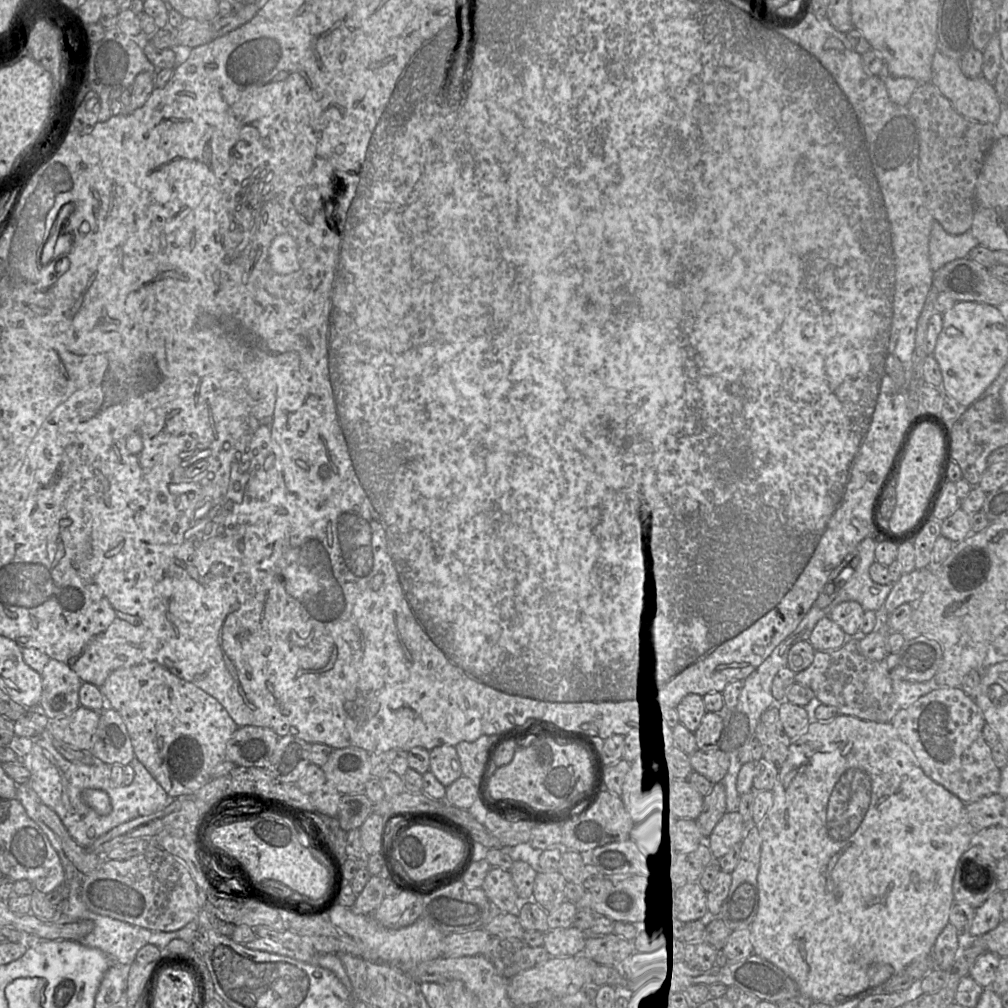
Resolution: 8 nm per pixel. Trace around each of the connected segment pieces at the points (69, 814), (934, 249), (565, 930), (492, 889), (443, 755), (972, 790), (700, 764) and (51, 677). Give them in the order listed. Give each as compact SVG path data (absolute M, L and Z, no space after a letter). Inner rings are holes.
M40 736L34 737L29 758L23 758L24 765L31 772L30 785L43 804L53 810L61 819L70 836L81 847L89 847L97 838L112 828L139 816L161 810L170 797L147 769L134 758L128 765L81 764L67 760L53 746ZM86 789L105 791L111 801L111 812L100 815L83 798Z
M935 221L929 241L932 269L935 272L950 261L966 257L970 250L978 244L978 240L969 231L962 234L951 234Z
M576 926L558 927L545 933L543 946L552 956L582 955L588 932Z
M492 867L483 882L482 888L501 912L516 912L523 902L517 894L509 870Z
M442 745L429 751L429 771L445 787L462 776L455 746Z
M961 688L934 689L911 705L900 708L890 723L897 730L902 741L911 749L924 773L965 804L998 792L1001 769L994 763L992 748L982 735L983 727L986 725L983 713L976 700L968 696Z
M699 750L690 754L690 764L694 772L705 776L713 784L722 782L730 759L726 752L718 750Z
M51 659L42 673L39 706L50 721L66 718L80 707L79 676L66 664Z

